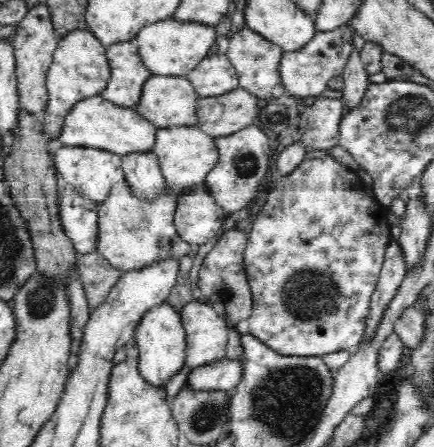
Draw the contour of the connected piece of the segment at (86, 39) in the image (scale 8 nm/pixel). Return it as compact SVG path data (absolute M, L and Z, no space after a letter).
M75 28L59 39L60 42L53 53L53 61L50 63L46 75L49 101L41 114L44 131L51 135L51 139L57 139L58 133L62 129L62 121L70 108L85 96L102 94L107 88L110 78L106 47L91 31L87 28Z

